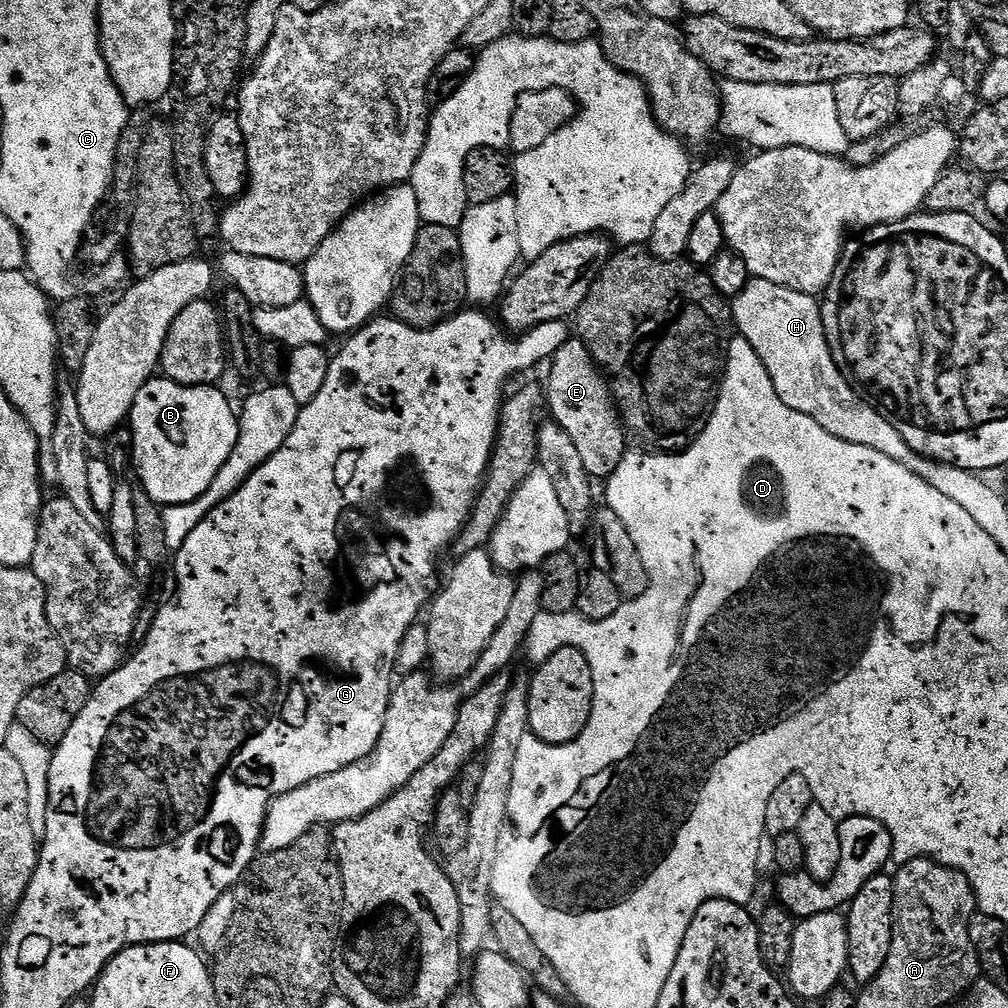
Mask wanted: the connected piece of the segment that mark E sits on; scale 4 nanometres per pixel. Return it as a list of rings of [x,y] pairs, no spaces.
[[[570,338],[565,344],[558,346],[558,350],[552,356],[547,368],[546,408],[551,419],[555,420],[558,426],[562,426],[562,430],[566,430],[566,434],[570,434],[579,456],[582,457],[582,463],[586,465],[586,474],[590,474],[593,481],[607,481],[608,477],[614,474],[614,470],[618,470],[624,457],[626,429],[620,418],[616,397],[608,387],[608,381],[603,371],[596,365],[596,360],[590,354],[590,350],[578,338]]]

